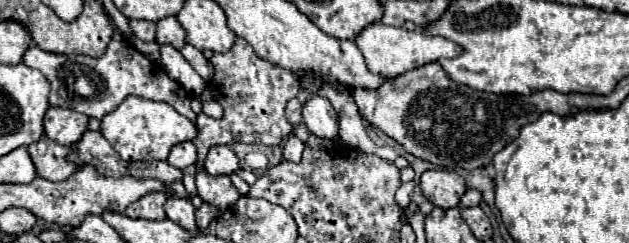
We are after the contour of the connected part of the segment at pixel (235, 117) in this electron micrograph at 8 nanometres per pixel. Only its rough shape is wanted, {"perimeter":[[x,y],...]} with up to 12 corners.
{"perimeter":[[236,38],[214,54],[214,120],[198,114],[198,160],[212,146],[266,146],[292,128],[298,76]]}

